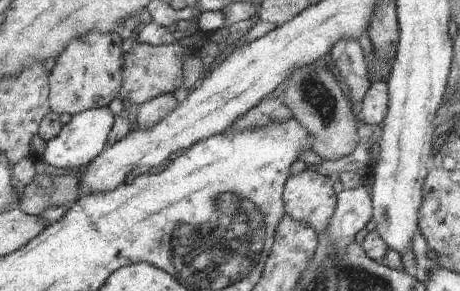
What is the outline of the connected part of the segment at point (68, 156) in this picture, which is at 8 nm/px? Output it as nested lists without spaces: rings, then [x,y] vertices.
[[[89,108],[79,112],[62,126],[57,136],[46,142],[45,152],[39,158],[47,165],[71,170],[89,165],[106,148],[114,122],[115,118],[108,108]]]

